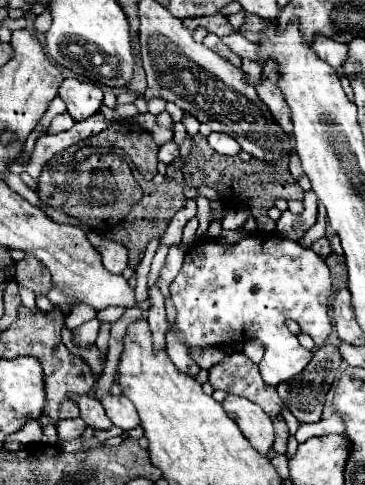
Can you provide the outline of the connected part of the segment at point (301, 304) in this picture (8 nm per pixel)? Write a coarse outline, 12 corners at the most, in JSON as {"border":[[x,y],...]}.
{"border":[[277,232],[197,240],[169,292],[165,350],[265,346],[269,386],[333,328],[325,260]]}

